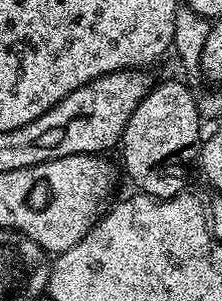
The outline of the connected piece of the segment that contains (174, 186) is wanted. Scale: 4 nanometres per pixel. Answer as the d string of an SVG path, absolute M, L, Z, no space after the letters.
M176 79L159 87L160 84L149 91L138 109L134 109L118 144L118 151L124 154L123 174L125 171L132 178L137 192L151 195L157 201L172 199L187 188L184 186L188 183L188 170L197 162L202 146L197 96Z

